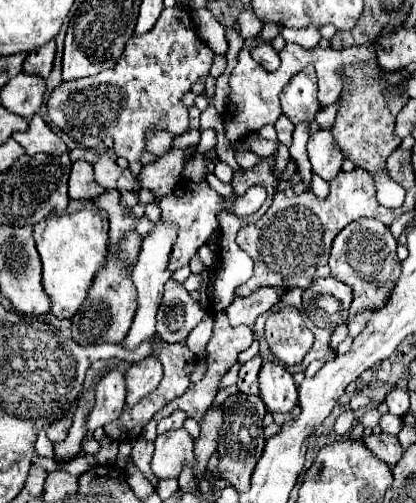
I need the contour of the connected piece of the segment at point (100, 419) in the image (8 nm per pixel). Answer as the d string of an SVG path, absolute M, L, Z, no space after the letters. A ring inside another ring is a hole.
M118 370L106 372L96 384L96 404L86 418L88 432L94 434L96 428L114 422L122 414L124 398L126 398L126 388L124 388L122 372Z

